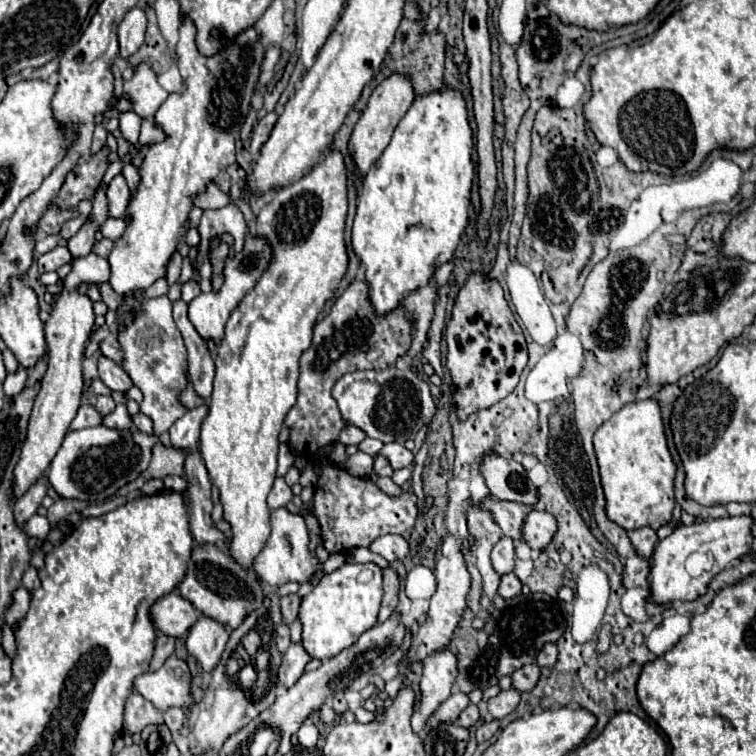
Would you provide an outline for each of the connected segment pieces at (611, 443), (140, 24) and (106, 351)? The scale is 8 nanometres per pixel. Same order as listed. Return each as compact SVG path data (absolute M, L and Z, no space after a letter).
M648 398L640 402L630 402L622 406L612 418L608 418L594 434L594 450L600 466L600 478L606 494L606 512L612 522L626 530L642 528L642 526L652 526L660 528L668 520L672 520L672 510L674 510L674 474L676 474L676 464L672 460L672 454L668 450L668 440L664 432L664 422L662 422L662 410L658 400Z
M134 6L122 20L118 28L118 40L120 40L120 56L128 58L132 56L144 42L146 32L146 14L140 6Z
M110 336L108 340L104 340L102 346L100 346L100 350L102 350L102 354L106 358L110 358L112 362L116 362L116 364L122 366L122 350L118 350L118 344L114 342L114 336Z

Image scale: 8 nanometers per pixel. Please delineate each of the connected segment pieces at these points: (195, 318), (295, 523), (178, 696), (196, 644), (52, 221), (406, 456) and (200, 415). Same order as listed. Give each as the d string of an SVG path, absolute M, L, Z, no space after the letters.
M246 238L246 246L244 246L244 256L238 256L234 260L226 260L226 268L224 268L224 284L220 292L208 292L208 294L200 294L196 296L190 304L188 304L188 318L194 324L194 328L198 330L198 334L202 338L212 338L216 344L222 340L224 336L224 324L230 316L230 312L238 306L238 302L244 298L244 294L258 282L258 278L262 276L262 272L266 270L266 264L270 262L270 248L264 246L262 240L258 238Z
M278 508L270 514L270 524L272 524L272 532L266 540L266 546L262 548L262 552L254 558L252 562L252 570L256 572L256 576L272 586L282 586L286 582L306 582L314 570L322 568L324 574L328 572L334 572L338 570L346 558L344 554L332 554L328 558L326 564L320 564L318 558L310 556L310 550L308 550L308 530L306 530L306 524L304 524L304 518L300 514L290 514L286 508Z
M170 656L156 672L146 672L134 680L134 692L144 696L160 712L170 708L188 710L194 704L190 694L192 674L184 660Z
M202 616L190 628L186 648L192 656L196 656L196 660L202 664L204 672L210 674L214 670L214 666L218 666L220 656L226 648L226 642L228 642L228 632L224 630L224 626L214 622L212 618Z
M50 206L50 210L46 210L42 220L38 222L38 228L44 230L46 234L58 234L62 224L74 216L76 216L76 212L72 212L72 210L60 210L58 206Z
M390 442L390 444L384 444L384 448L380 450L380 456L386 456L392 464L394 470L400 470L400 468L408 468L408 466L414 466L414 454L410 450L406 450L402 444L398 442Z
M200 404L192 410L186 410L186 414L182 418L178 418L174 422L174 426L170 426L170 440L176 448L194 448L200 440L200 424L208 414L208 406Z

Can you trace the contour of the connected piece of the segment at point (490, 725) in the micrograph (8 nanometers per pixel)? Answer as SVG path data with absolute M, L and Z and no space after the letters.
M498 720L484 722L484 724L476 730L476 740L478 740L478 744L482 744L484 740L490 740L498 730L500 730L500 722L498 722Z

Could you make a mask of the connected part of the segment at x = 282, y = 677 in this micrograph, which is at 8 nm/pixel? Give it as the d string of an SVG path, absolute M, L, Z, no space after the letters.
M302 642L290 644L290 648L286 650L286 654L282 658L282 666L280 666L280 672L278 672L278 682L282 682L284 686L292 686L304 674L304 666L308 662L310 662L310 654L306 654Z

